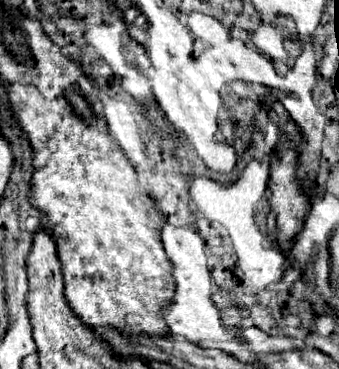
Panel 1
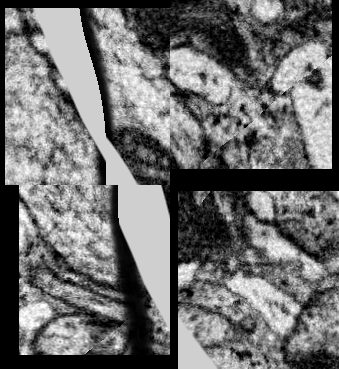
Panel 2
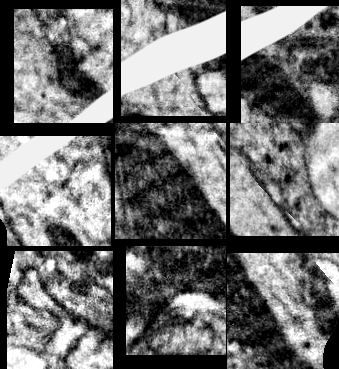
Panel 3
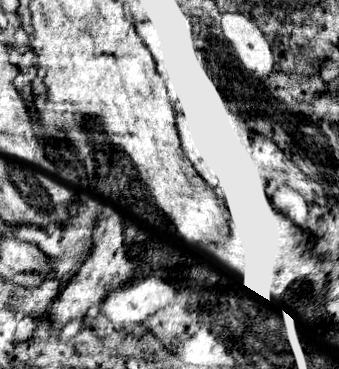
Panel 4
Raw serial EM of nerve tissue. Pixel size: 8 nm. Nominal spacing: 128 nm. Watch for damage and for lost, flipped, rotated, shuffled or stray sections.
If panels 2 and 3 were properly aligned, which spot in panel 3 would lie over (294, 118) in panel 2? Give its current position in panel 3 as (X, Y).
(291, 131)

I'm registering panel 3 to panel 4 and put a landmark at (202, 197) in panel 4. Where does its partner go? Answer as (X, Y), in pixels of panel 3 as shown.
(242, 189)

